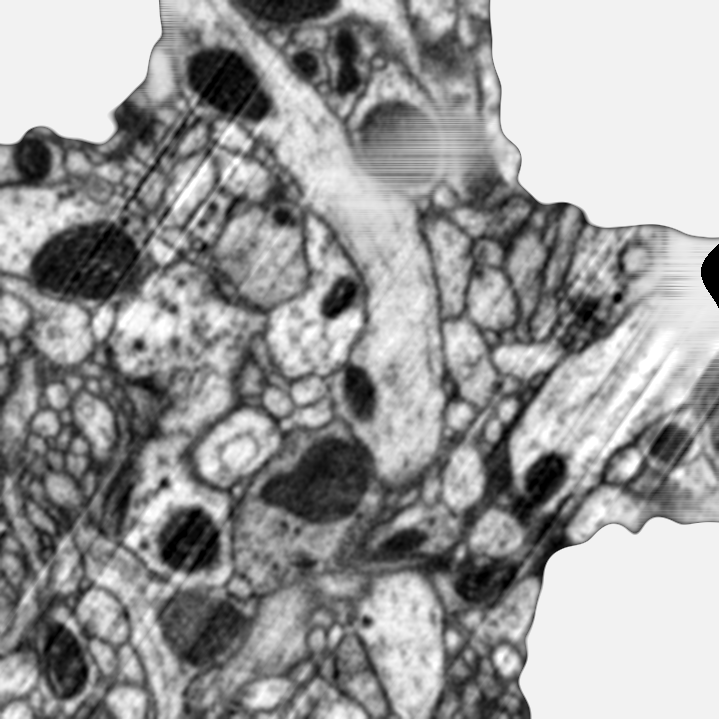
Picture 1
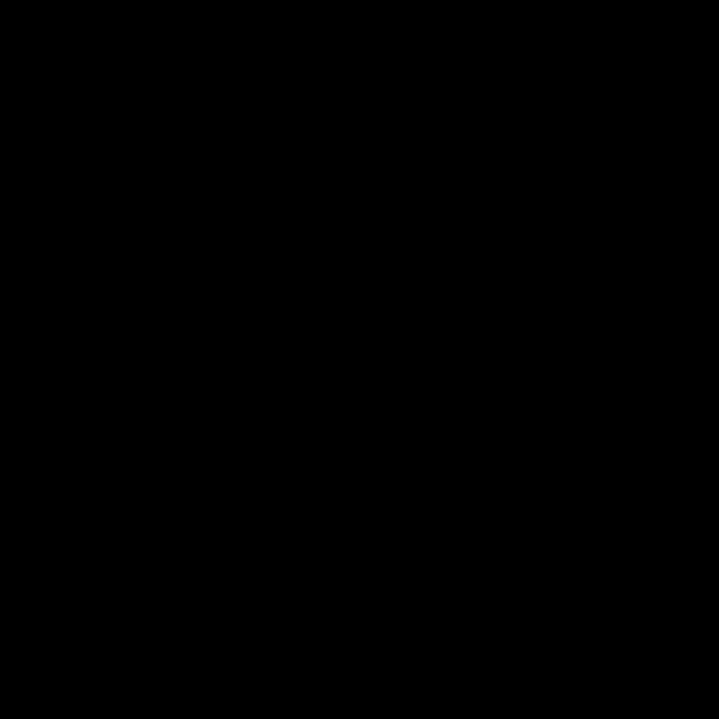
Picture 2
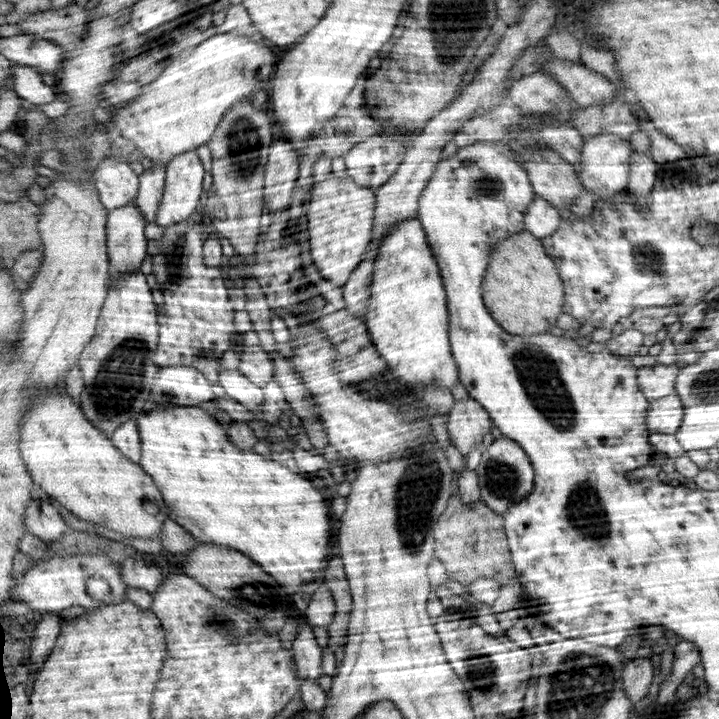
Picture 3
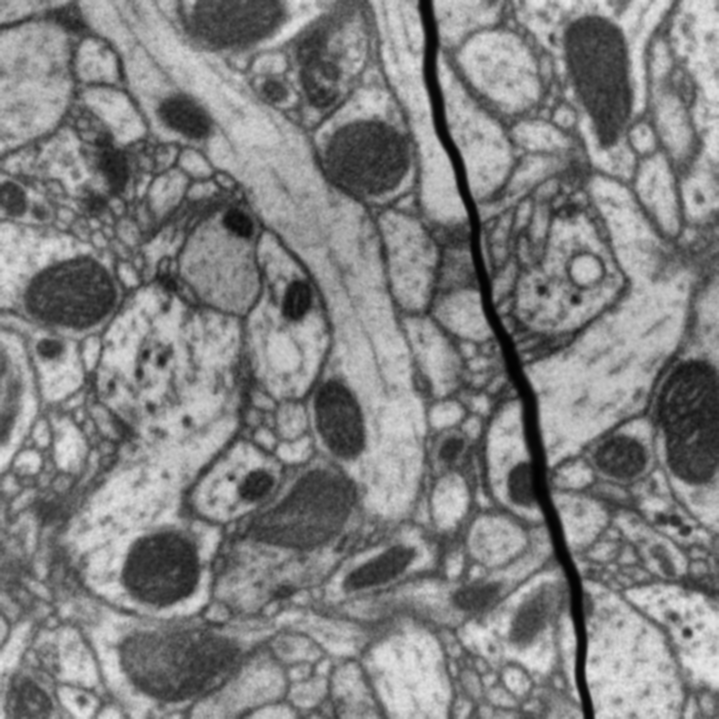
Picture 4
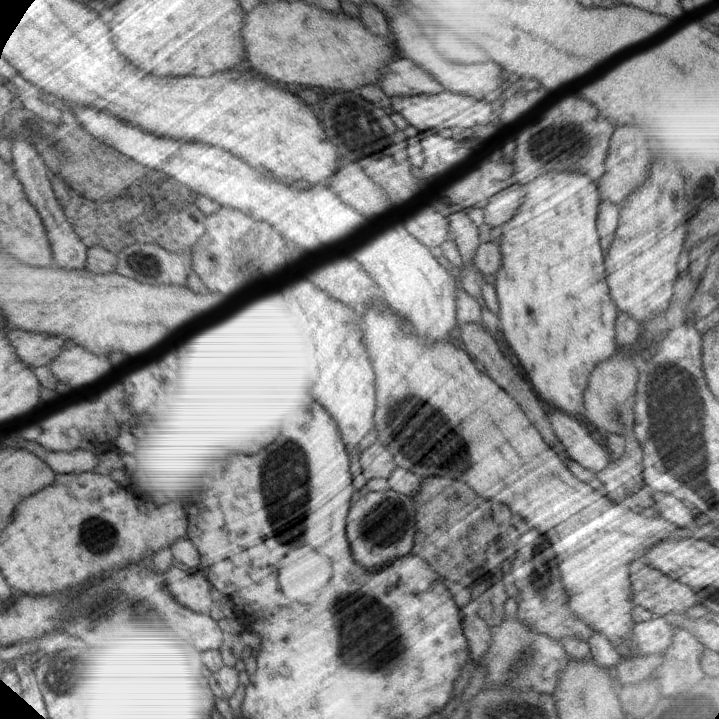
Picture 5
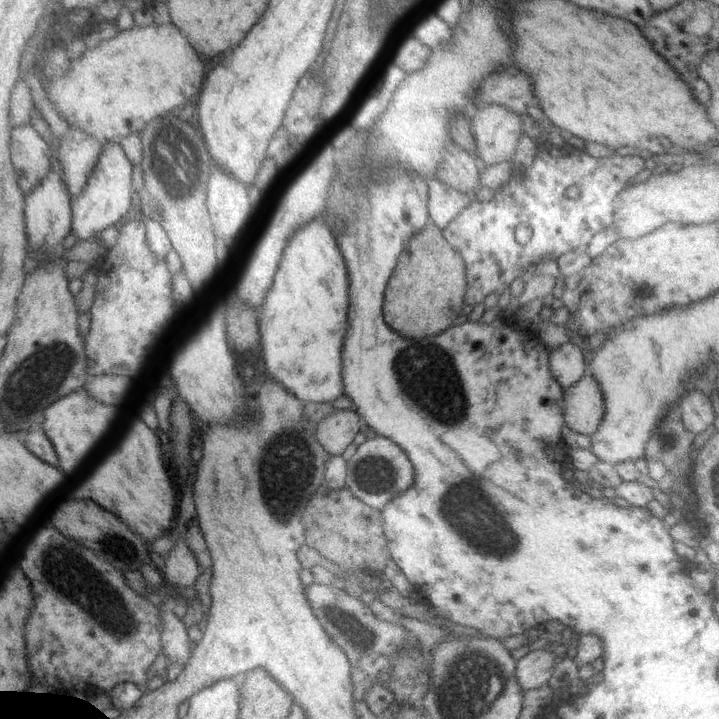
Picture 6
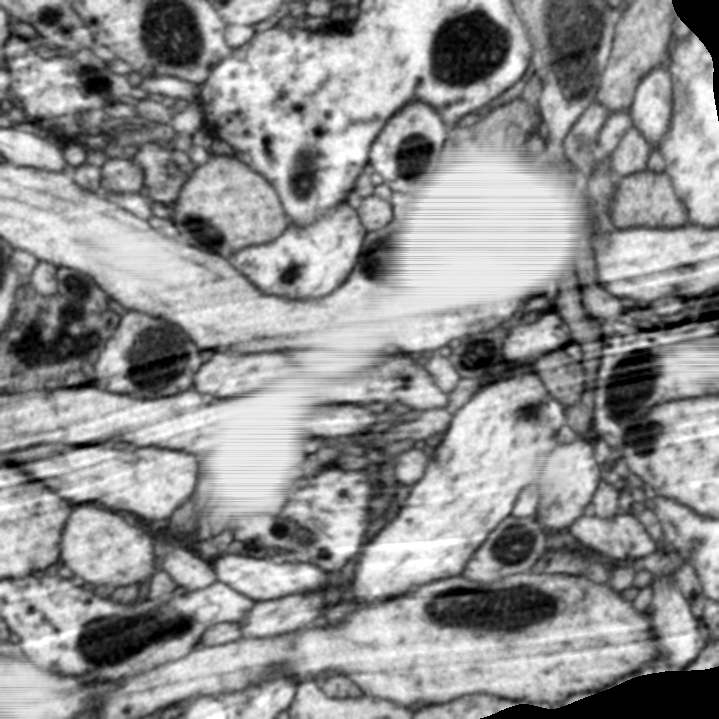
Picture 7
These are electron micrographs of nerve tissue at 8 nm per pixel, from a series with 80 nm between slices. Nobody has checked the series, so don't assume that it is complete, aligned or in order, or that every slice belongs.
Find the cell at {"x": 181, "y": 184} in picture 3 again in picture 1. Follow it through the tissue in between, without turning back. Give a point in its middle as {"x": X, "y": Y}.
{"x": 598, "y": 401}

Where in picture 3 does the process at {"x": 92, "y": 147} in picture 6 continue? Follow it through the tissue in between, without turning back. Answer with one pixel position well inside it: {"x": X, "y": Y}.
{"x": 150, "y": 185}

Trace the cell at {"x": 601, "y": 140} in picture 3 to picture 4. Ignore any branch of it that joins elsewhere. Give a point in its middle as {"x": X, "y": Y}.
{"x": 118, "y": 112}

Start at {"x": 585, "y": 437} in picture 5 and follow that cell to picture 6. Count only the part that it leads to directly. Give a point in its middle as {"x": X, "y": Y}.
{"x": 182, "y": 565}

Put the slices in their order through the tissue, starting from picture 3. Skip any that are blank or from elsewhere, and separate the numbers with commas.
3, 6, 5, 7, 4, 1

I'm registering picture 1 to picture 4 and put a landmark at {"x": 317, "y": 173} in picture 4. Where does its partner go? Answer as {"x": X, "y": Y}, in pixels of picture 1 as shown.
{"x": 362, "y": 162}

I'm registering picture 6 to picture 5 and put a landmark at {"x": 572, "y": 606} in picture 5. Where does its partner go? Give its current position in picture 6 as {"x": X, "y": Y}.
{"x": 341, "y": 656}

